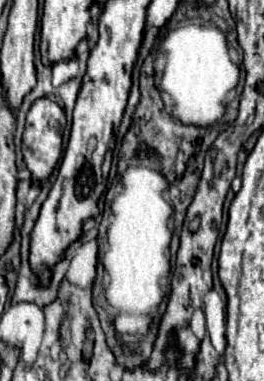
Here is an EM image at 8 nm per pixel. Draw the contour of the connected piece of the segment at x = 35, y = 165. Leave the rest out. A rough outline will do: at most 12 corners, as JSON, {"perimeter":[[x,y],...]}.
{"perimeter":[[47,97],[27,113],[23,161],[33,185],[63,149],[63,111]]}

